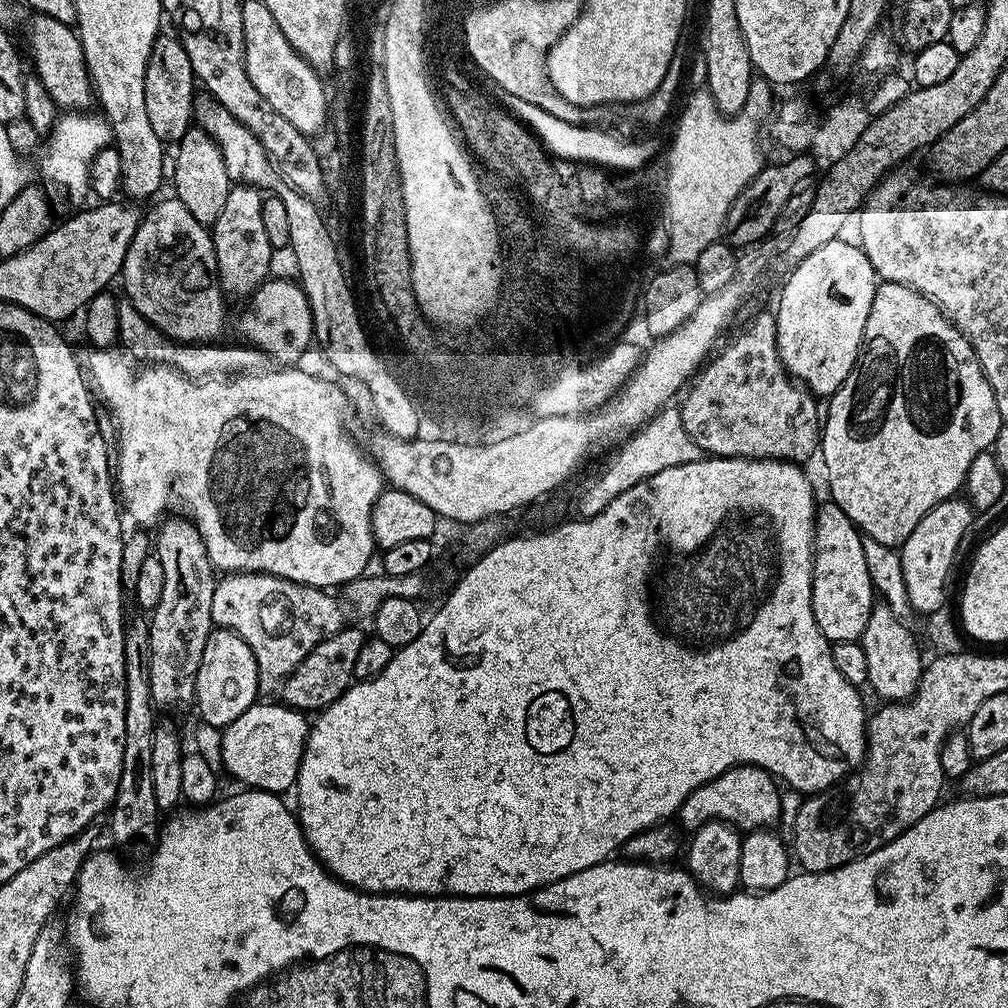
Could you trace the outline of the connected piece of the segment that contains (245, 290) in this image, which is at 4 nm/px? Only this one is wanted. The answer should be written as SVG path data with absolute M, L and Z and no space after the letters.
M232 186L222 214L210 227L212 245L216 251L216 274L220 277L221 289L229 297L250 295L264 279L269 279L268 271L274 268L274 249L270 238L266 238L266 229L262 223L263 205L261 189Z

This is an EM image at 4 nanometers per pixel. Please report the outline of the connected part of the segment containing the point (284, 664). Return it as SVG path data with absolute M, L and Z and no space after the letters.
M230 572L221 575L216 581L212 623L238 633L252 647L260 671L261 693L279 693L283 689L285 678L310 655L314 646L338 634L341 628L345 627L345 605L339 599L336 601L332 596L335 595L323 588L312 588L308 584L299 584L265 572Z

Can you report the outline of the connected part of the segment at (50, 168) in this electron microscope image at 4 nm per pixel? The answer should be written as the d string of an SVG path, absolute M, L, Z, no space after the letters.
M68 110L57 119L52 131L47 133L48 145L44 148L44 157L40 160L40 172L52 184L57 184L72 200L80 200L89 195L90 165L98 150L113 143L112 130L103 115L88 116L84 110Z

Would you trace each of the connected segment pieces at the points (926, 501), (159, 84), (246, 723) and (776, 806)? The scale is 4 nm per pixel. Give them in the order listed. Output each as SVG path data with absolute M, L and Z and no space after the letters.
M880 282L876 285L876 293L874 294L874 302L870 306L870 318L866 318L866 330L862 334L862 342L860 343L860 353L856 359L856 364L850 370L850 374L846 378L846 382L842 382L842 386L836 391L835 394L827 401L828 412L826 408L826 415L822 420L822 435L820 438L819 451L824 452L824 468L828 471L828 488L832 491L830 496L831 503L836 504L846 514L846 518L850 518L852 523L856 525L857 529L863 535L874 538L874 542L882 542L886 546L896 548L904 543L906 538L910 538L910 530L914 530L914 526L918 526L918 522L922 522L922 518L926 518L926 514L930 514L930 510L934 510L934 506L938 506L938 502L943 500L951 500L957 495L964 487L964 479L966 478L966 470L970 470L970 462L974 462L974 458L978 454L989 451L994 442L994 438L998 438L998 430L1002 426L1000 418L1000 411L998 410L998 402L994 398L994 390L990 386L990 382L986 378L986 374L982 370L982 366L978 362L976 352L970 346L970 342L961 334L956 328L956 325L940 311L940 308L934 302L930 302L930 298L926 298L922 294L918 294L912 288L907 288L901 284L890 284L887 282Z
M161 34L157 36L146 66L146 115L150 117L150 126L154 129L154 134L158 134L160 140L178 142L186 134L188 128L193 127L194 91L192 92L192 84L194 85L194 77L190 58L179 39L175 35Z
M283 702L251 704L246 714L238 714L234 722L222 729L223 771L252 790L284 794L287 788L288 791L295 789L309 727L309 717L299 708L290 708Z
M741 764L739 768L727 768L718 778L698 786L694 794L684 800L678 813L679 819L693 820L693 825L705 824L708 820L725 820L745 833L758 828L768 828L780 816L780 792L777 781L766 770L753 764Z

